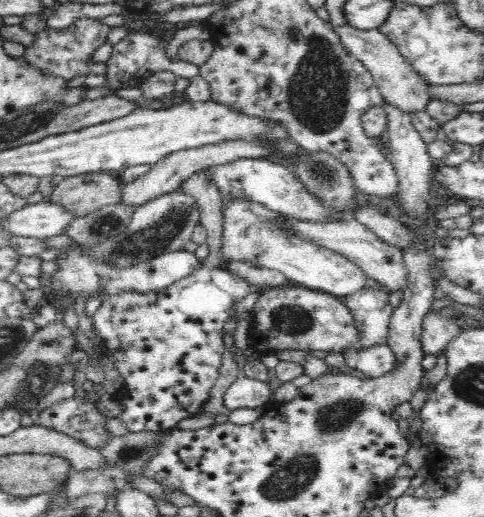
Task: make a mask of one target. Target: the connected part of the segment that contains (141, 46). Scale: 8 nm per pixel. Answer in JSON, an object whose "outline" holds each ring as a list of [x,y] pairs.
{"outline":[[[129,33],[118,44],[113,45],[111,57],[105,62],[106,78],[113,89],[134,88],[144,82],[146,78],[162,70],[170,70],[176,77],[191,79],[199,75],[199,71],[192,63],[186,61],[172,62],[166,55],[166,42],[162,36],[148,33]]]}

